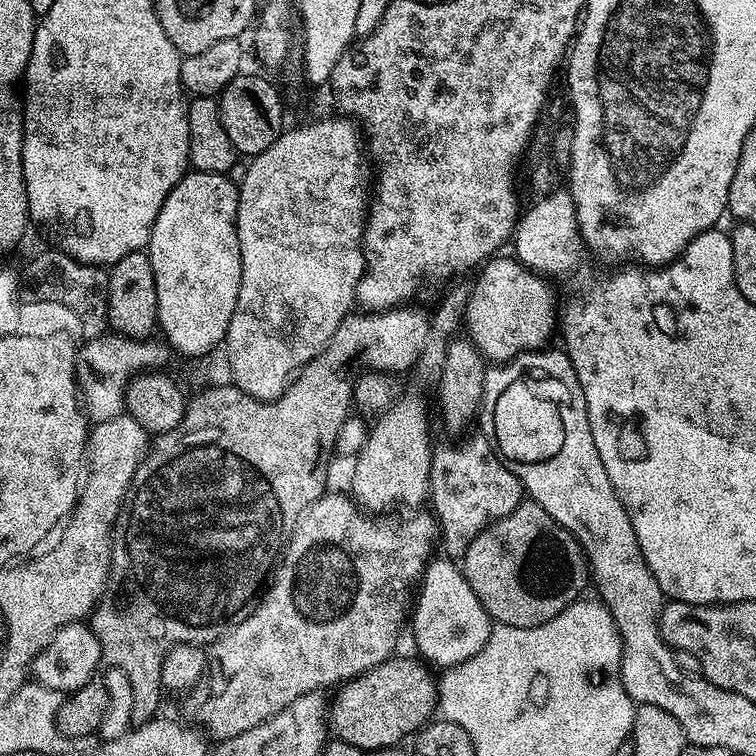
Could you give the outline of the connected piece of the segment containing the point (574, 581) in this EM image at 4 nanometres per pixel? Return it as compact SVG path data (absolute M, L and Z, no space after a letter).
M530 498L521 500L506 518L476 535L462 558L462 571L490 619L515 628L550 622L566 606L581 599L580 591L590 584L584 547Z

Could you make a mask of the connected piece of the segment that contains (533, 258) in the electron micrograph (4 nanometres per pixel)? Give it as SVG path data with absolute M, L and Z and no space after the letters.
M540 198L536 205L533 206L532 209L525 211L523 215L521 215L514 233L514 245L516 244L516 252L514 252L515 259L519 260L521 264L524 265L525 268L528 268L530 271L537 273L545 278L553 278L552 276L564 276L567 272L576 272L580 267L584 264L584 256L586 257L586 245L584 239L580 237L580 227L578 226L578 222L576 221L576 207L574 206L574 202L570 198L564 198L564 200L544 200L548 198Z

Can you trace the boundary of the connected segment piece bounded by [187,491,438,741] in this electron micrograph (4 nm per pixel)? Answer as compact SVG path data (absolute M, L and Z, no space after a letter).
M329 491L327 494L318 497L301 515L304 517L301 518L300 525L293 532L291 529L286 540L286 547L275 565L274 575L267 585L267 588L269 587L268 593L266 593L267 588L263 593L263 596L265 595L264 601L260 605L257 603L243 619L236 622L241 622L241 624L233 623L224 635L215 644L211 645L208 671L203 681L197 684L187 697L187 700L189 699L188 712L193 716L191 719L197 725L203 726L209 737L216 736L217 741L229 740L238 734L242 734L242 730L250 730L250 726L258 726L258 722L266 722L266 718L278 714L278 710L286 710L286 706L290 706L290 702L294 702L306 694L328 690L331 684L336 686L341 682L351 680L353 676L361 676L363 672L369 672L371 668L381 664L383 660L389 659L395 653L392 651L396 648L396 639L399 638L400 631L403 628L405 631L406 617L409 615L410 605L414 600L414 586L419 585L420 578L424 574L426 561L433 555L432 547L435 544L437 547L438 544L436 517L432 515L431 511L416 510L411 513L413 516L404 516L401 520L380 520L384 518L374 519L376 521L367 520L366 517L368 516L364 508L359 506L351 495L345 494L343 496L340 492L331 492Z

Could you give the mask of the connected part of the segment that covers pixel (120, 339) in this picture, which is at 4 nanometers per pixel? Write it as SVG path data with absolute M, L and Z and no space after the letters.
M101 334L85 339L76 353L76 387L95 422L106 422L121 415L126 408L128 385L137 376L165 367L170 348L156 338L135 340L115 334Z

